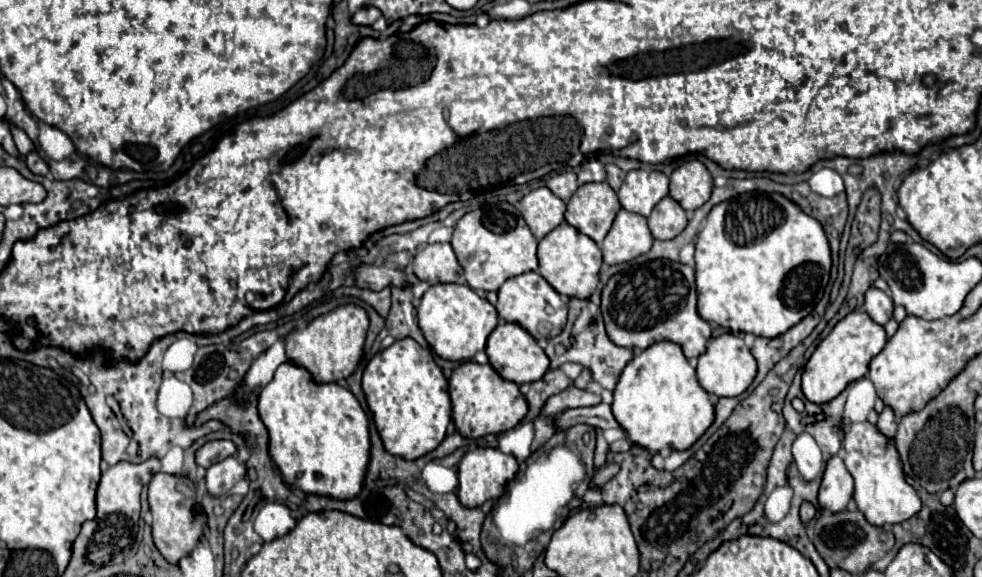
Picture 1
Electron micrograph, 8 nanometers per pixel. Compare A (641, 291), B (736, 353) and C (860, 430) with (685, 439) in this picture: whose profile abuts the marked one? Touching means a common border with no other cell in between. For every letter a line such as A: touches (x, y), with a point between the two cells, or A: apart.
A: touches (675, 343)
B: touches (699, 382)
C: apart

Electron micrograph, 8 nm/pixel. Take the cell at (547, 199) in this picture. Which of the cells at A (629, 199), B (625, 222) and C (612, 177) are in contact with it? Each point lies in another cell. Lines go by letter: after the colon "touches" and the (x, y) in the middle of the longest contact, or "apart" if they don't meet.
A: apart
B: apart
C: apart

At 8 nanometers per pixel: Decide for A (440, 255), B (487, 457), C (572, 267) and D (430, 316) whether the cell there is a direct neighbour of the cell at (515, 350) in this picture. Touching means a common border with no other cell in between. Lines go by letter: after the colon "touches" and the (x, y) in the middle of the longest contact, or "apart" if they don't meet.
A: apart
B: apart
C: apart
D: touches (489, 334)

